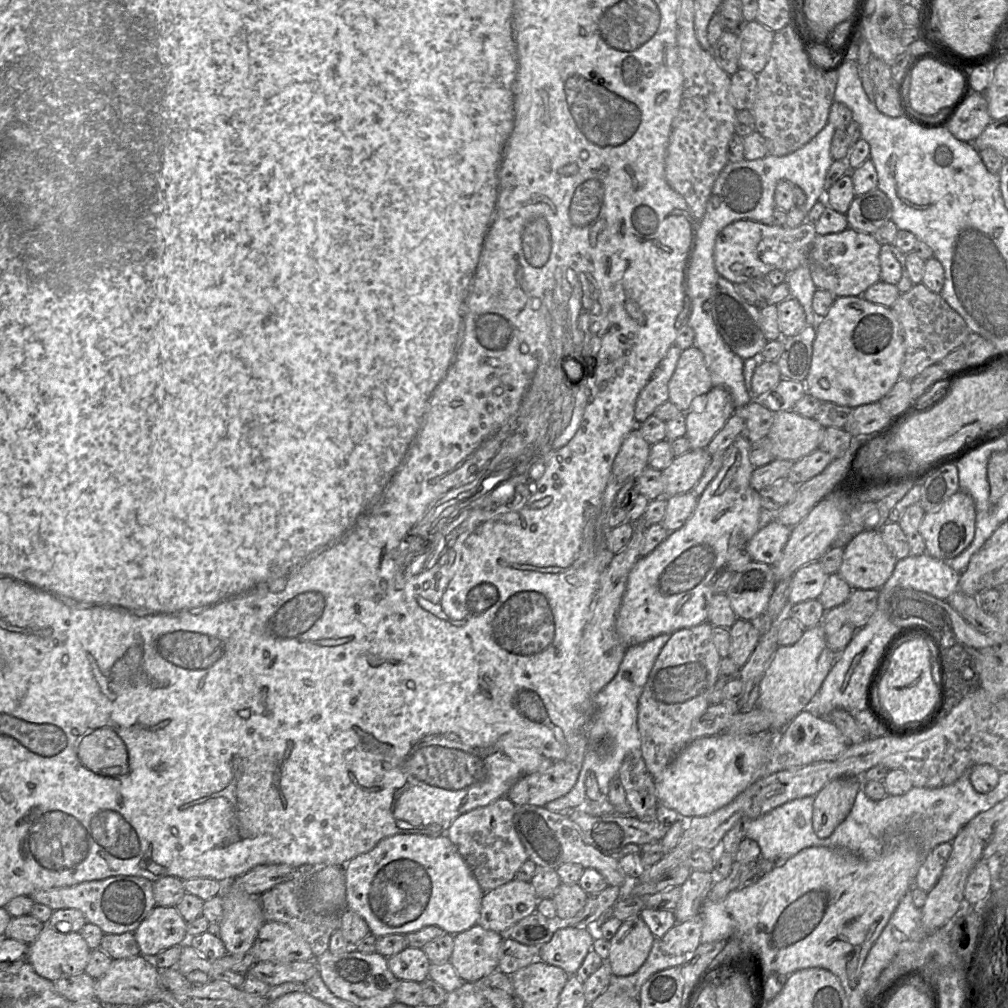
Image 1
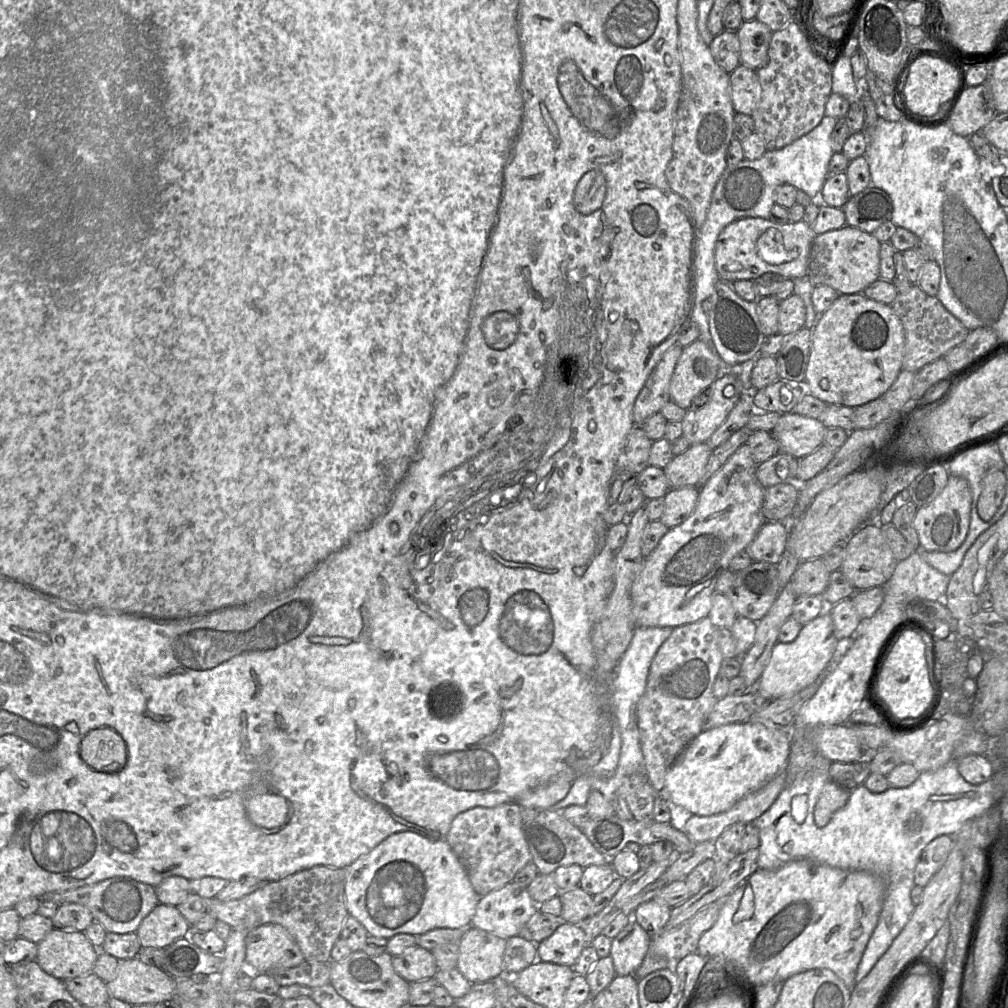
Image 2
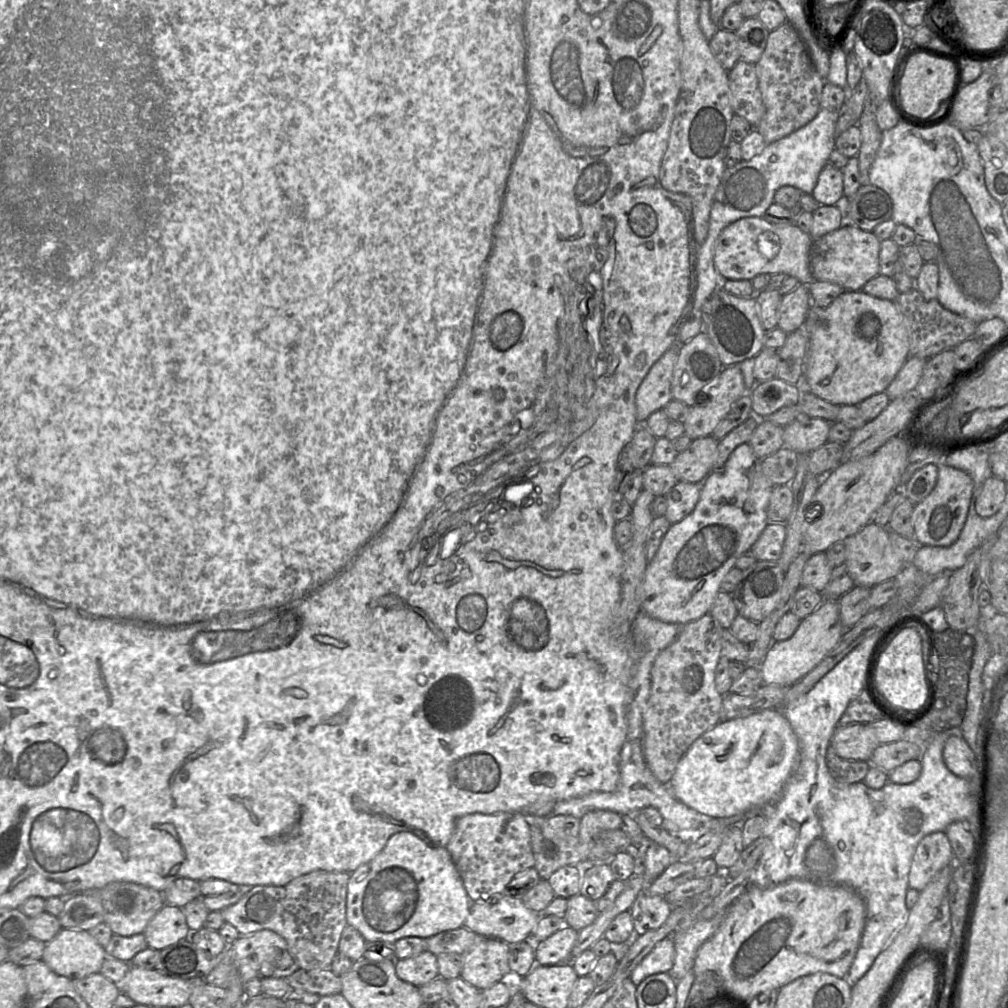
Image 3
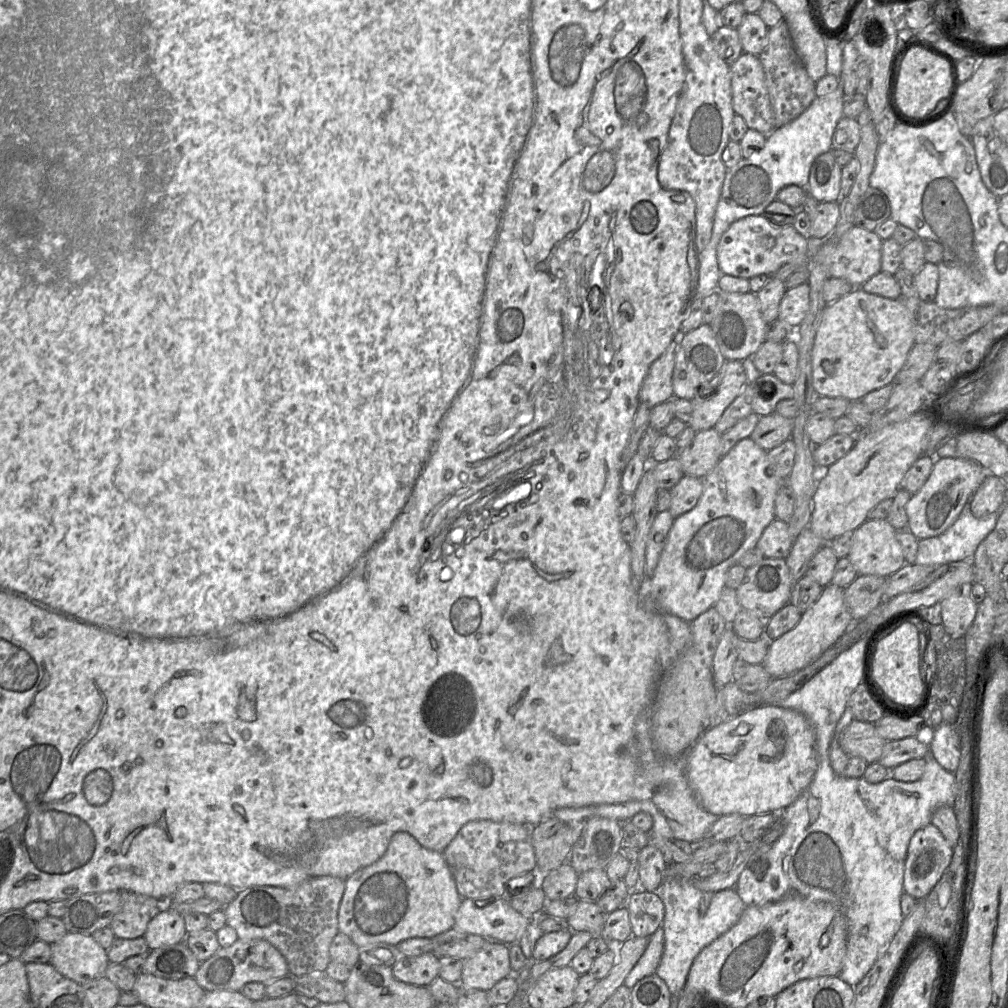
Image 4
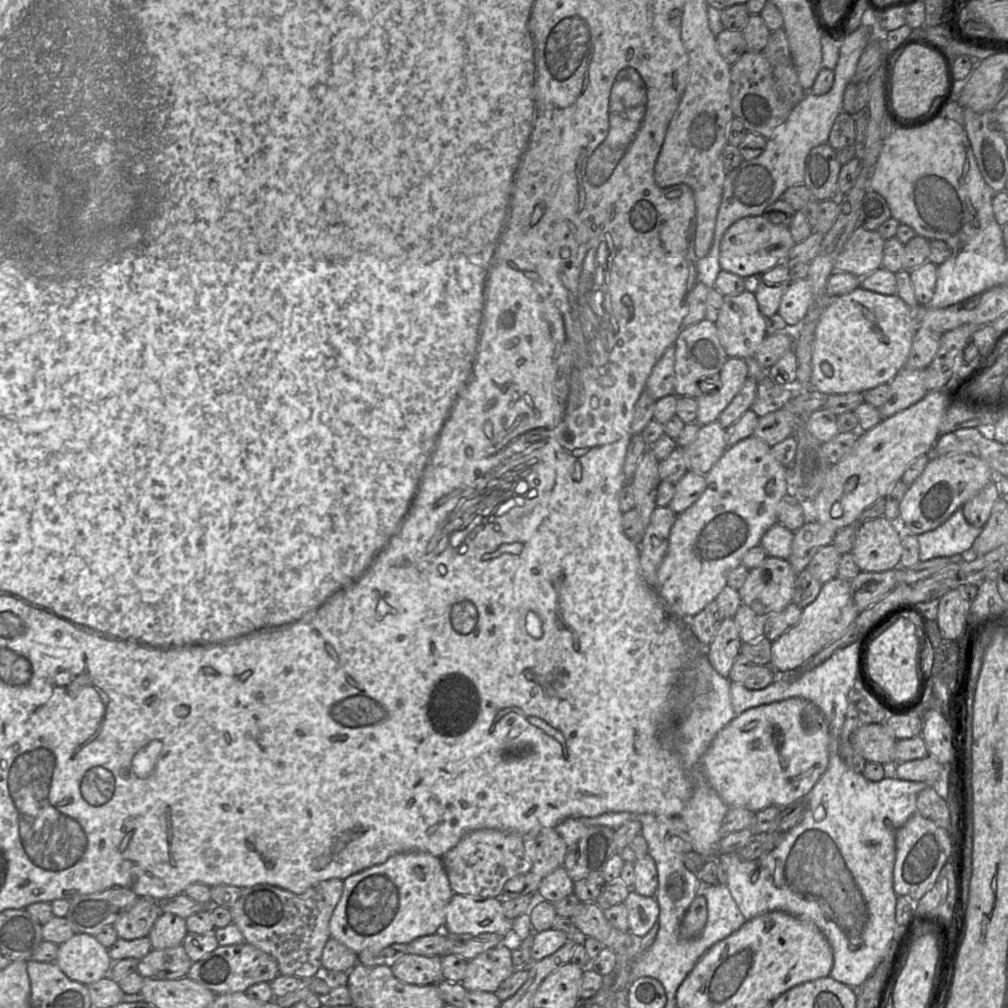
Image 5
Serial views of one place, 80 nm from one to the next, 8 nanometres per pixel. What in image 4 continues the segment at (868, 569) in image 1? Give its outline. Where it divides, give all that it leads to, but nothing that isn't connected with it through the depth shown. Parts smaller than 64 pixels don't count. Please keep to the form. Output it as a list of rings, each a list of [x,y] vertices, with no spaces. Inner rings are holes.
[[[866,520],[852,534],[848,558],[858,575],[888,578],[905,564],[897,530],[887,521]]]

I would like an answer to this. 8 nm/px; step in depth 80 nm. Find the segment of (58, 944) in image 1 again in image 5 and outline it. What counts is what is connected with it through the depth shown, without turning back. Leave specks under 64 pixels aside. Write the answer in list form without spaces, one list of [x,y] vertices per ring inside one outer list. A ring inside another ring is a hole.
[[[76,933],[60,944],[54,962],[70,979],[84,985],[108,976],[114,963],[108,949],[86,933]]]

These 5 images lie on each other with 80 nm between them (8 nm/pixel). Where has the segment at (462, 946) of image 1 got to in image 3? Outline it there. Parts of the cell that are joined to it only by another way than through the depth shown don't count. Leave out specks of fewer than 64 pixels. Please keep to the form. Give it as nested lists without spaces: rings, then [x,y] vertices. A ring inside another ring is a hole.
[[[478,936],[478,942],[462,954],[460,977],[479,990],[513,975],[508,965],[509,944],[496,938]]]

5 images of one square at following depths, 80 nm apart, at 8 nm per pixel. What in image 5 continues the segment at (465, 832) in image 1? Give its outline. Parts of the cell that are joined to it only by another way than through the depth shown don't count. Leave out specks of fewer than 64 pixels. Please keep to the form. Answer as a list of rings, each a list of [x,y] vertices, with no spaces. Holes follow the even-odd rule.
[[[494,829],[466,834],[441,859],[452,891],[474,899],[501,898],[502,890],[510,879],[526,874],[531,869],[531,861],[524,850],[523,836]]]

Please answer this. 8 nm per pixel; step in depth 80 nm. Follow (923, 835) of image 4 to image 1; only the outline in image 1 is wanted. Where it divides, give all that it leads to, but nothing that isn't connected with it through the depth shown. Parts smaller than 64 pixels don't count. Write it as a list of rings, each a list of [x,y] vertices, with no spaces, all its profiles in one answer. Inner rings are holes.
[[[951,842],[941,843],[932,849],[918,870],[914,886],[930,892],[938,882],[951,851]]]

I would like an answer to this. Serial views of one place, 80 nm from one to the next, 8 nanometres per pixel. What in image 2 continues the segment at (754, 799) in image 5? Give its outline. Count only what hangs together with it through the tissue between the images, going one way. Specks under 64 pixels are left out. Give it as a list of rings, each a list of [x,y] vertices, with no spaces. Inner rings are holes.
[[[751,721],[737,722],[722,725],[709,730],[703,730],[697,735],[684,750],[679,754],[673,765],[669,768],[665,776],[665,786],[663,796],[667,799],[670,804],[674,804],[683,810],[683,819],[687,815],[697,816],[711,816],[728,811],[736,802],[743,798],[746,794],[757,790],[763,786],[766,782],[772,779],[777,774],[786,770],[790,756],[790,732],[789,728],[766,726],[761,723],[755,723]]]

